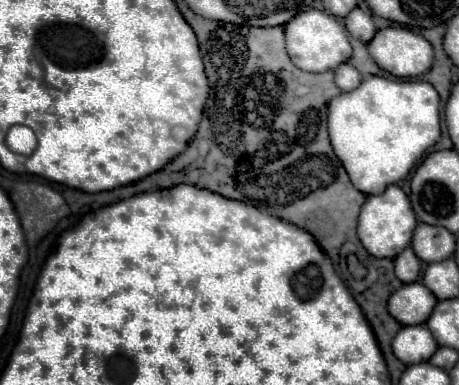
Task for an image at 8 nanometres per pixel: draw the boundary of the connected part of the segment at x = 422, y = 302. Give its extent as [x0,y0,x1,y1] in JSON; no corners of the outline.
[388,282,436,326]

